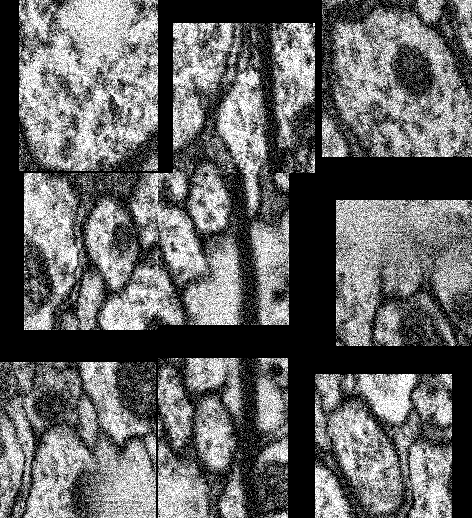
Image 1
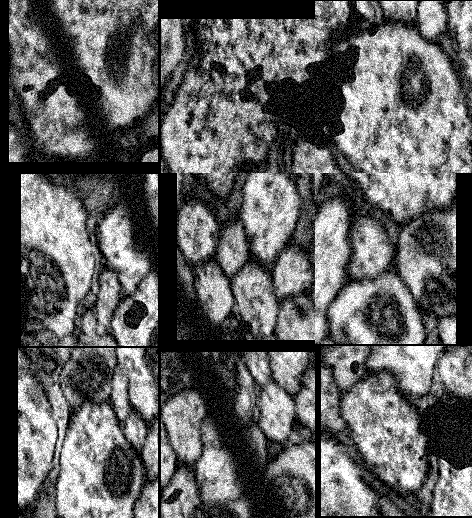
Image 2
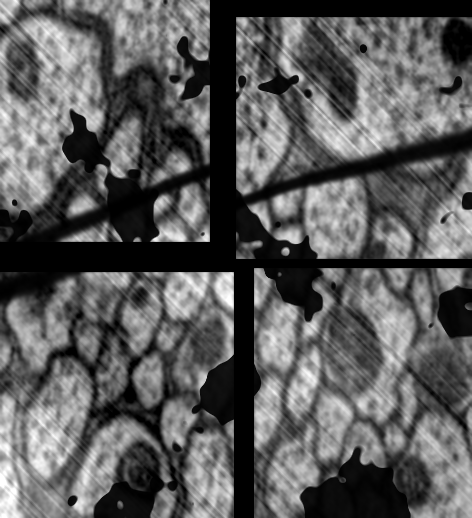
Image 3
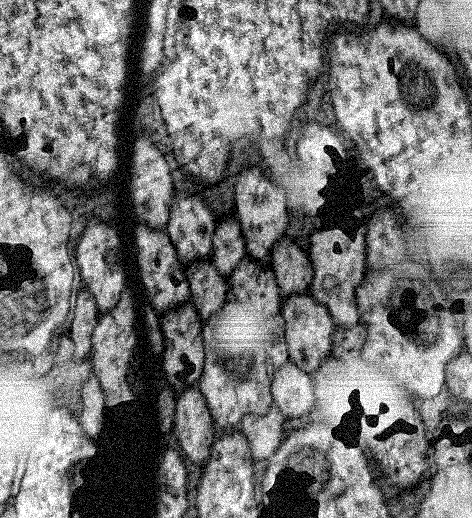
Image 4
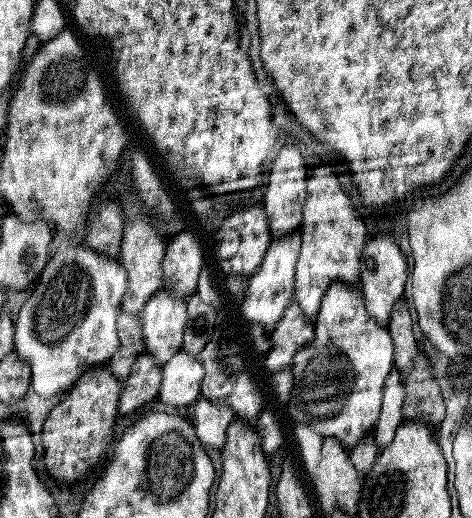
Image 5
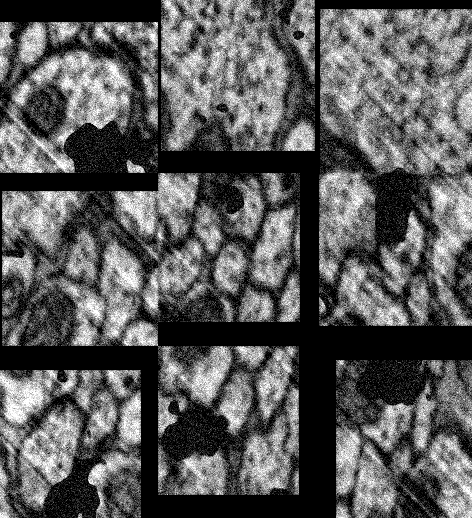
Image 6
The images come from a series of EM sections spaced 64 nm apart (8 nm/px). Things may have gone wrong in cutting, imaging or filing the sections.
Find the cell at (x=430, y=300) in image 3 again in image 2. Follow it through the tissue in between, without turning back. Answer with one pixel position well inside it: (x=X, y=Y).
(x=109, y=295)

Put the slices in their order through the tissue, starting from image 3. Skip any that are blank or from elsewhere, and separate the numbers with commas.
3, 2, 1, 4, 6, 5

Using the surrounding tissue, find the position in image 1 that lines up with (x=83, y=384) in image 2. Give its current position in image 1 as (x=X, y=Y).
(x=47, y=410)

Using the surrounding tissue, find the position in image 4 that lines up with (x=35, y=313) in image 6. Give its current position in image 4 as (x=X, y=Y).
(x=430, y=295)

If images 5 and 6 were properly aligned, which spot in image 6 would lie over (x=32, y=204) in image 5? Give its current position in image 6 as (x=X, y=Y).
(x=16, y=231)

